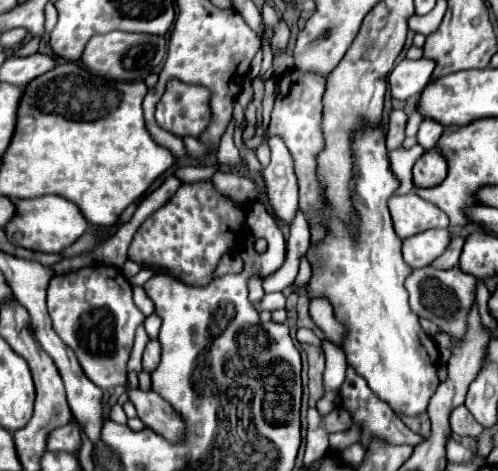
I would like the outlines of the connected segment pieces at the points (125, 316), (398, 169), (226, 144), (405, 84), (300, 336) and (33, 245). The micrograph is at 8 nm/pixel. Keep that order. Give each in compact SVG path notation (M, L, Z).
M90 265L52 277L46 293L48 313L58 337L78 355L86 377L100 389L128 385L126 363L136 327L146 319L132 301L132 285L124 273L108 265Z
M412 147L408 151L404 149L394 149L388 151L388 159L390 159L390 171L396 175L396 179L400 181L400 187L396 189L396 195L404 195L412 191L412 165L416 163L416 159L424 153L422 147Z
M232 117L225 133L221 138L218 153L216 155L217 160L220 164L236 165L242 161L239 150L235 146L233 140L234 124L235 119L234 117Z
M424 57L418 61L410 61L410 59L400 61L388 77L390 95L398 101L418 95L430 81L432 71L434 71L434 61Z
M298 329L296 339L298 339L300 345L316 345L316 347L322 345L322 341L320 341L320 339L310 331L310 329Z
M46 195L46 197L26 199L26 201L12 199L12 203L16 207L16 213L4 225L4 231L8 241L18 247L42 251L42 253L60 253L64 247L72 245L88 229L88 221L80 213L80 209L72 201L66 201L64 197Z

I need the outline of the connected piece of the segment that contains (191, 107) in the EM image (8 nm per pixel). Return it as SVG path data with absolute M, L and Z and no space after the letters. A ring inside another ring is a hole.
M172 79L156 105L156 121L166 131L186 137L200 137L210 125L210 91L200 85Z

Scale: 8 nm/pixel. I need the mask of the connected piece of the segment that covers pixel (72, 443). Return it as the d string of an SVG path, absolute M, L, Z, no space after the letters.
M78 423L54 429L48 435L48 439L46 439L46 449L48 451L70 451L70 453L80 449L80 429L78 429Z

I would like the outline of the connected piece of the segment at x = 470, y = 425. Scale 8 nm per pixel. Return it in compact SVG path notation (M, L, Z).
M456 407L450 415L450 425L456 435L468 435L468 437L478 437L482 433L482 425L470 415L466 407Z

